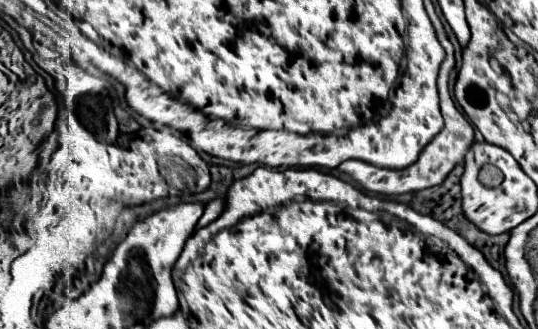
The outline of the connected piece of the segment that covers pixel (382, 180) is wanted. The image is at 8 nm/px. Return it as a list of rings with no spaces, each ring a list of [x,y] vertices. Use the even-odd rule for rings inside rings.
[[[432,23],[434,29],[436,29],[436,35],[438,35],[438,41],[440,45],[444,47],[446,51],[446,59],[442,61],[440,65],[440,75],[438,75],[438,95],[440,95],[440,109],[442,109],[442,117],[444,117],[444,129],[424,147],[424,151],[420,153],[420,159],[416,163],[412,163],[410,167],[404,167],[404,169],[382,169],[382,167],[376,167],[376,165],[368,165],[364,161],[344,161],[340,163],[340,171],[342,173],[348,173],[354,181],[358,181],[366,191],[372,191],[372,193],[380,193],[380,195],[400,195],[400,193],[410,193],[410,191],[420,191],[420,189],[426,189],[426,187],[434,187],[434,185],[440,185],[446,175],[458,165],[464,161],[464,155],[466,151],[470,149],[470,145],[474,143],[474,129],[472,125],[466,121],[466,117],[458,111],[458,107],[454,105],[450,93],[448,93],[448,73],[455,67],[455,55],[454,47],[452,43],[448,41],[448,35],[444,31],[444,25],[440,23],[436,27],[436,23]]]

